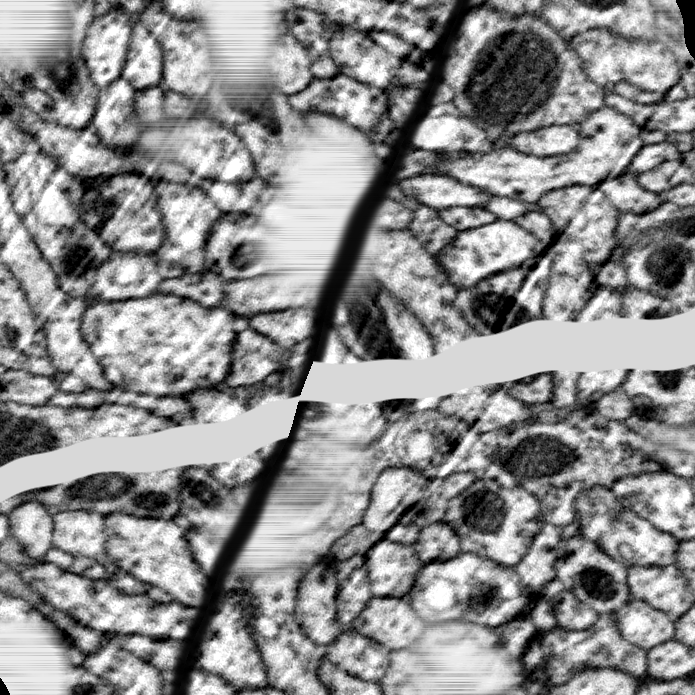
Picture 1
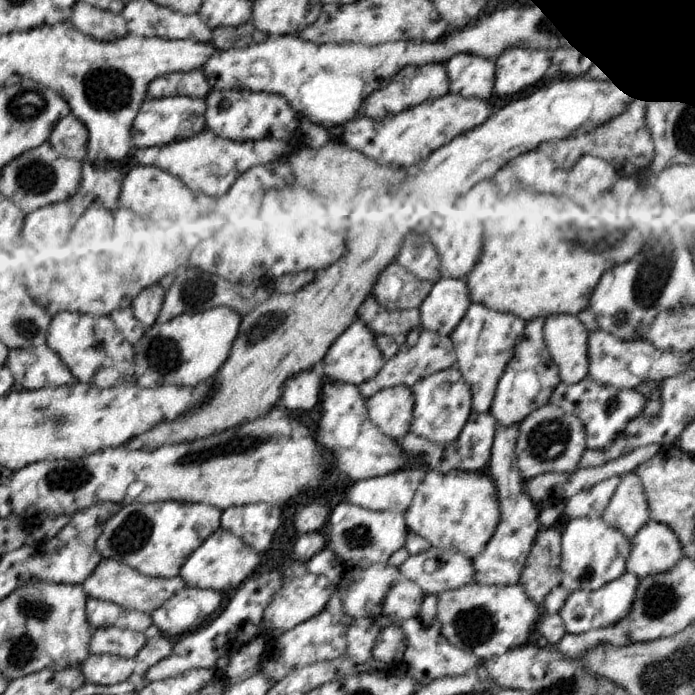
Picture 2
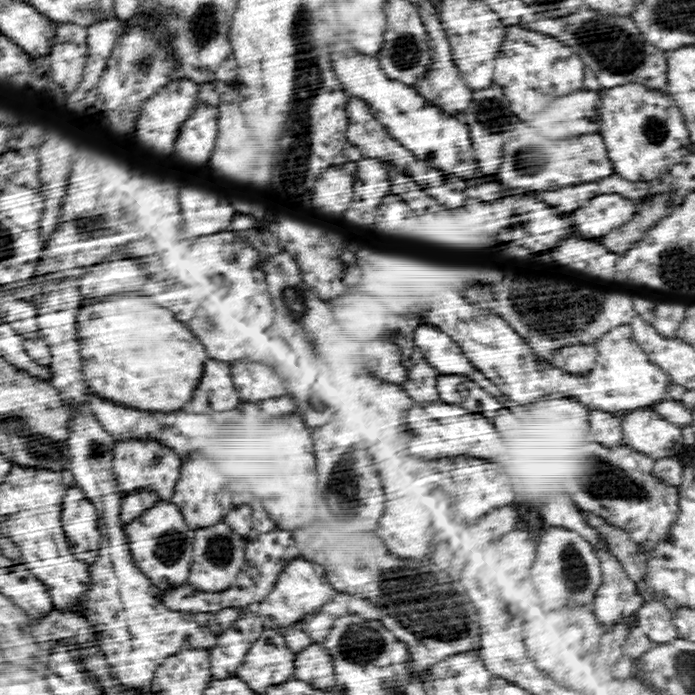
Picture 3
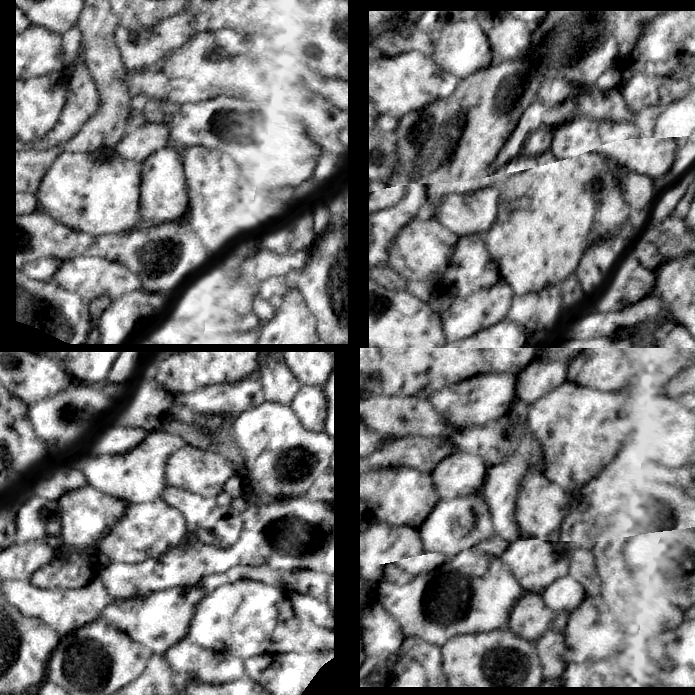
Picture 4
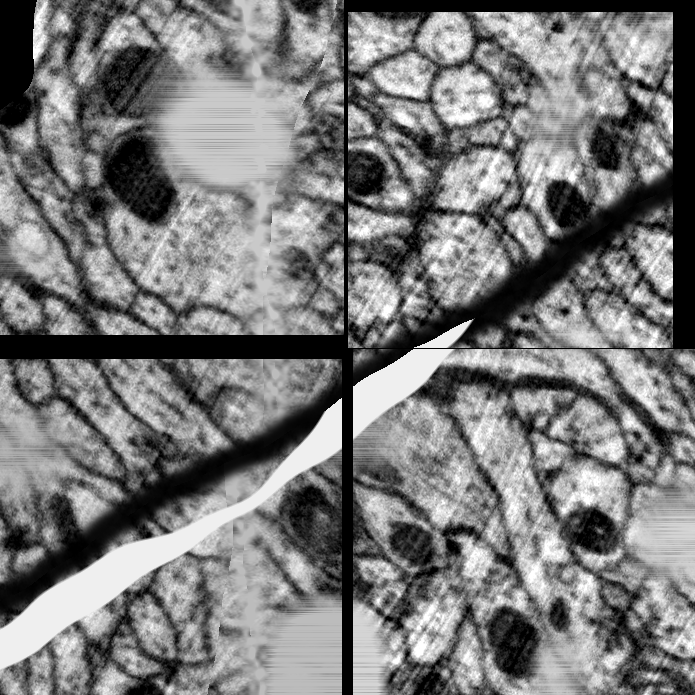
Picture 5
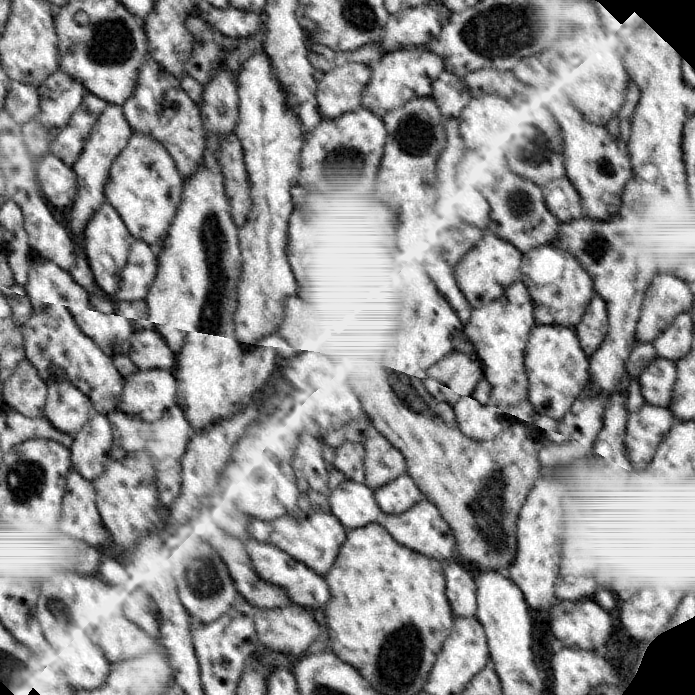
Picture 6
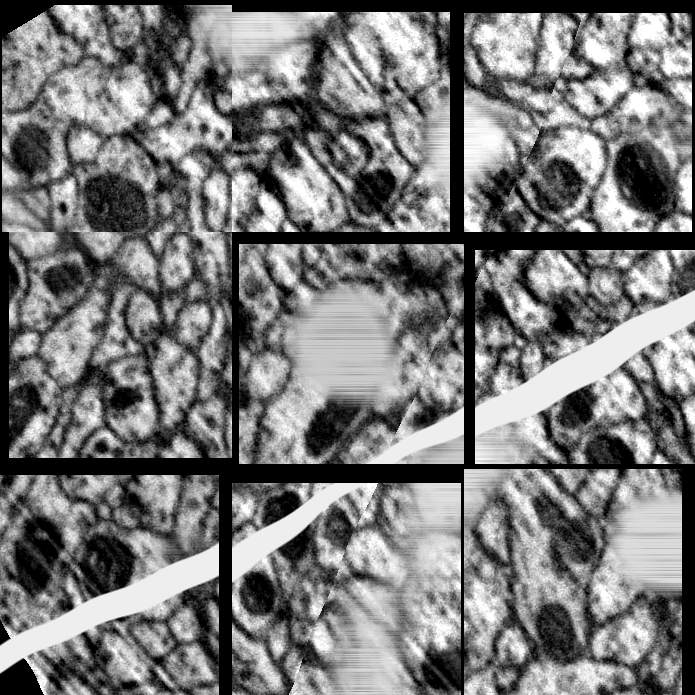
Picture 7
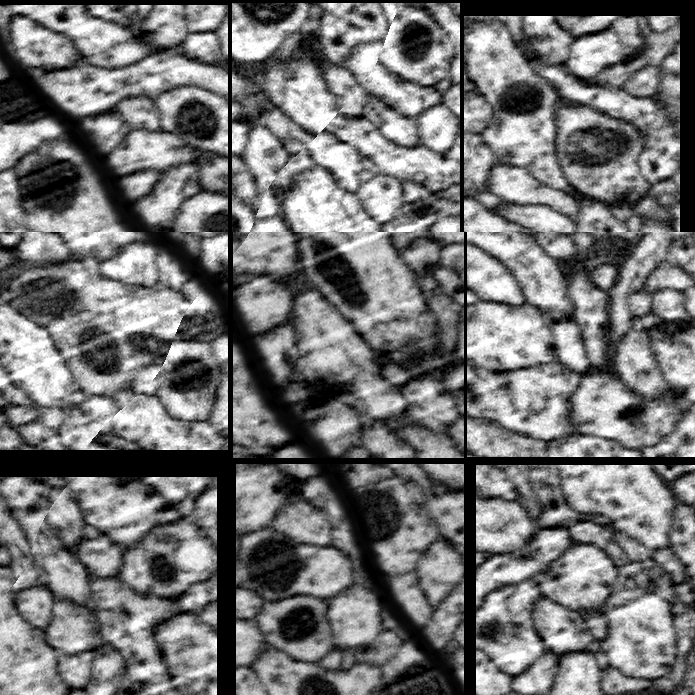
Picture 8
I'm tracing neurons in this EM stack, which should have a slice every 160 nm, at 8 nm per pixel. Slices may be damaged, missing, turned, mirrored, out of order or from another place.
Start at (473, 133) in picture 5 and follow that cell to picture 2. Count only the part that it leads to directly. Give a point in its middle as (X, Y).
(540, 574)

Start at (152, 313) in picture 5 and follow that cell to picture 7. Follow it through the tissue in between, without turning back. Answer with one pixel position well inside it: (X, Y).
(511, 647)

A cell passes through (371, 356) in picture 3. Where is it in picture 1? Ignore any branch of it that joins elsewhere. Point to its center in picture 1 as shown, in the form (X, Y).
(390, 214)

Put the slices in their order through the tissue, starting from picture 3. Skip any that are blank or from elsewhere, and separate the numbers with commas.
3, 1, 4, 7, 8, 6, 2, 5

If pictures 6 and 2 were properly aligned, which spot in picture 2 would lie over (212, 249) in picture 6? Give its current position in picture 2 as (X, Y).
(211, 451)

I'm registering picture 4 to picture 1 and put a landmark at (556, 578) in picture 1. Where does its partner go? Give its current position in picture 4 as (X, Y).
(407, 654)

